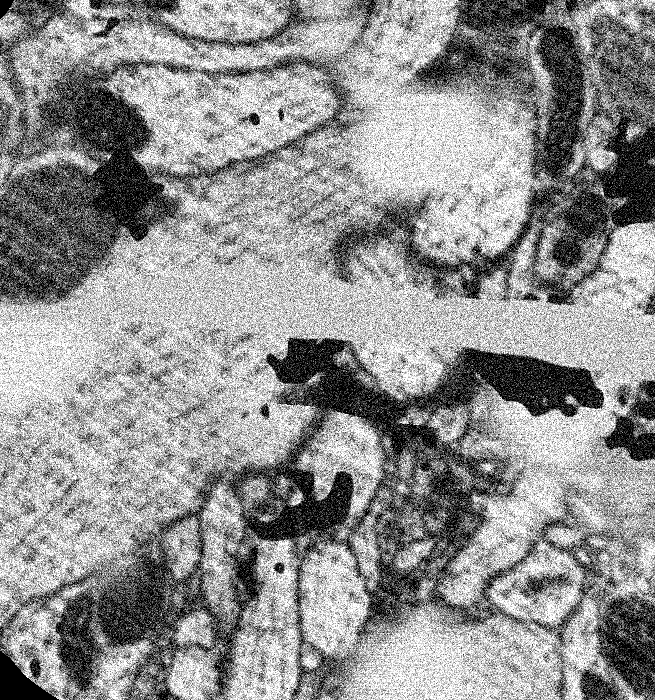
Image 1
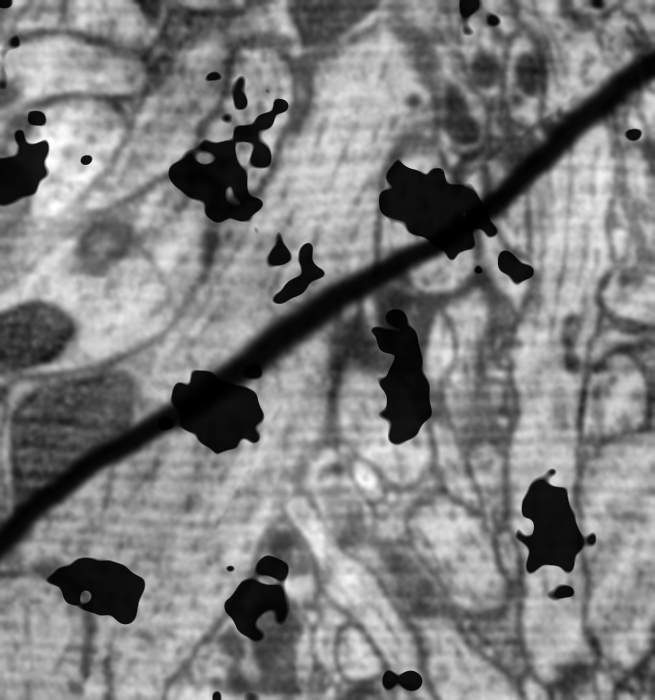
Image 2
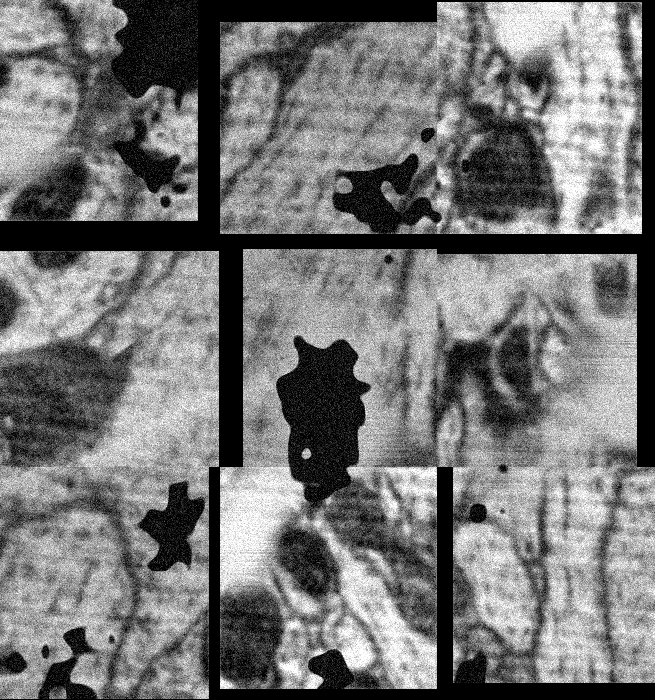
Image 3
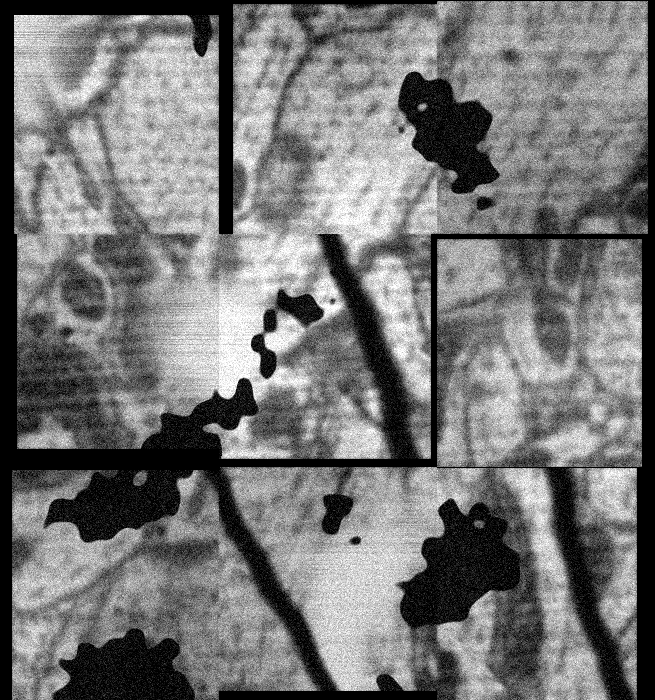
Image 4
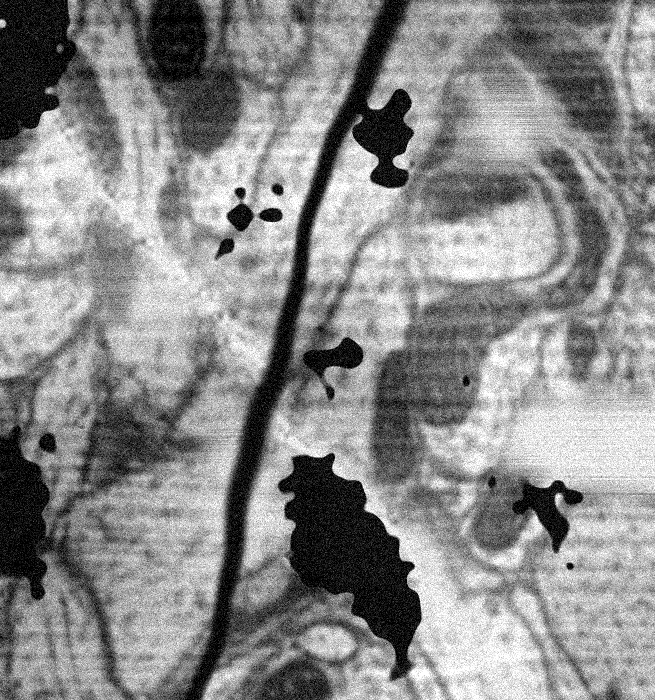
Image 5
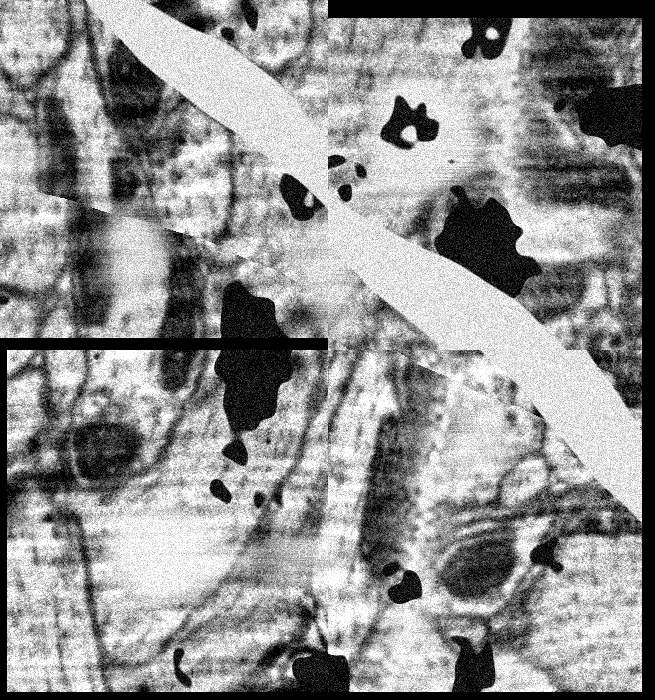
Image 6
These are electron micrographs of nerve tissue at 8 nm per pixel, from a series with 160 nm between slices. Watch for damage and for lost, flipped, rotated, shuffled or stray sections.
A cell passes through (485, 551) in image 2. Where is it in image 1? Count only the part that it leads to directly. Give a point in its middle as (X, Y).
(334, 607)

